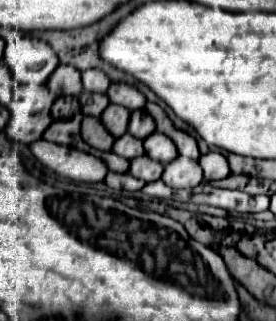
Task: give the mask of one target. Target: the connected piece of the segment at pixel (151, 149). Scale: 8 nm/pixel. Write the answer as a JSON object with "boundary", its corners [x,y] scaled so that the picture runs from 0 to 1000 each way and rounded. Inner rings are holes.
{"boundary":[[[569,408],[525,433],[525,477],[591,514],[620,508],[649,483],[634,445],[605,421],[583,421]]]}

